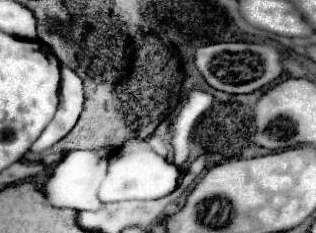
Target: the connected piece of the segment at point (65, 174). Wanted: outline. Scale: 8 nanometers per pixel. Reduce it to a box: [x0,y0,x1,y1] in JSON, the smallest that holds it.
[44,150,108,210]

